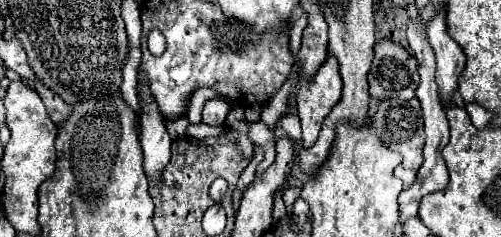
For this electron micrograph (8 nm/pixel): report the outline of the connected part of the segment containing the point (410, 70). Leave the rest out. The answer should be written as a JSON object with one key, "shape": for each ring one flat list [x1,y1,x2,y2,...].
{"shape":[[388,39,378,41,374,53,374,63,368,73,370,95,376,99,412,99,420,83,412,53]]}

